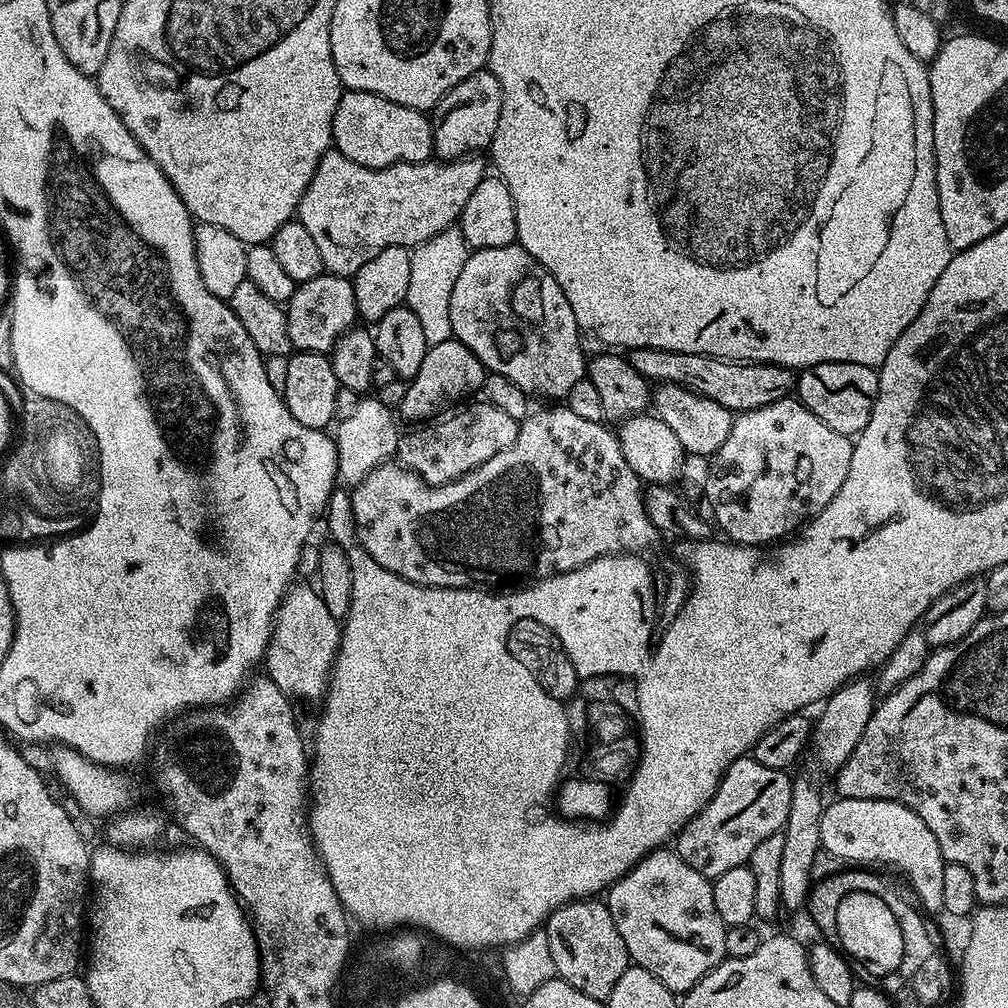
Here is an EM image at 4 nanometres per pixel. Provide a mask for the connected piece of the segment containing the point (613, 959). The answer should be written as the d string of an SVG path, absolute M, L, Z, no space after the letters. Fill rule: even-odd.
M600 898L572 900L548 915L543 931L550 942L557 977L590 998L607 1001L618 978L630 967L626 942L622 942L622 934L610 918L607 903Z

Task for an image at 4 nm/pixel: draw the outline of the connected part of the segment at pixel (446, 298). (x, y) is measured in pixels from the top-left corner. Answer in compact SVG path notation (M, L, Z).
M456 226L442 230L425 244L411 249L410 290L406 307L414 310L429 346L453 339L450 326L450 294L454 294L454 282L458 282L458 274L462 274L462 266L466 266L469 251L466 238Z

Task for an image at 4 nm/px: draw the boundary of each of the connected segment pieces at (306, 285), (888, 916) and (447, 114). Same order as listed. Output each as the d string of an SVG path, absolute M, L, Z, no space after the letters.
M325 274L297 284L286 305L286 330L290 330L290 342L297 352L331 353L337 338L357 320L354 286L347 276Z
M859 890L846 894L838 905L837 928L839 947L849 961L855 962L857 965L860 963L870 975L881 976L881 978L887 978L891 976L894 970L898 970L898 962L901 962L901 955L904 952L906 943L904 928L900 925L900 920L896 917L895 910L878 893Z
M481 70L458 82L454 90L447 92L436 103L430 116L435 155L447 162L483 153L491 145L498 130L498 114L501 110L502 86L498 86L498 78L494 78L492 72Z

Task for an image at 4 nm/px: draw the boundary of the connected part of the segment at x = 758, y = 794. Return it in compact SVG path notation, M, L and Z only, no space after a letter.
M751 755L742 756L724 772L710 802L675 837L674 850L698 874L709 878L743 868L758 842L783 829L786 814L790 814L791 797L792 776L785 769L762 766Z

